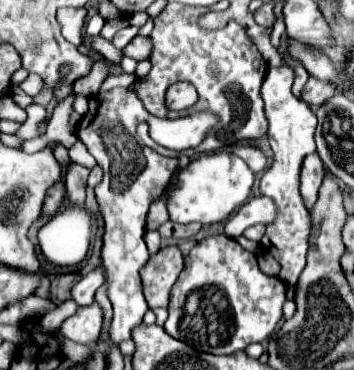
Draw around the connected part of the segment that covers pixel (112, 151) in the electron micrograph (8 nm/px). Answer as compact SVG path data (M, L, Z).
M132 88L98 92L90 98L90 110L84 114L76 128L78 140L88 148L98 166L104 170L104 180L96 186L96 200L104 220L102 266L108 282L108 298L114 308L110 338L116 344L130 338L132 328L142 322L142 316L148 310L138 274L150 256L144 244L146 212L150 204L164 192L172 174L178 170L178 158L160 156L138 138L136 128L140 122L144 122L138 106L140 100Z

